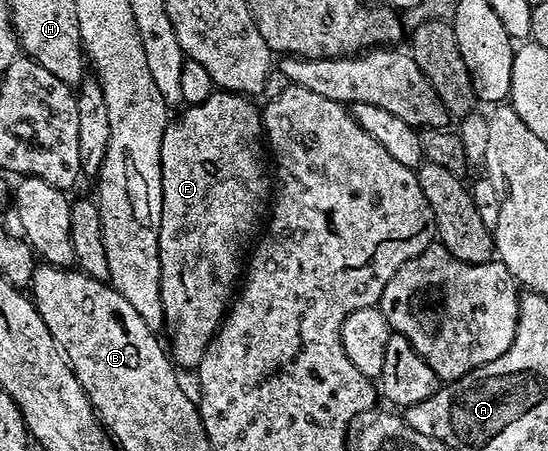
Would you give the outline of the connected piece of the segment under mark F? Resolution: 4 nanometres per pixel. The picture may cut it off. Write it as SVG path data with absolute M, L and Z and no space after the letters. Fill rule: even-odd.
M214 92L203 103L186 108L182 117L174 116L166 125L161 140L163 211L159 227L159 263L161 302L165 312L163 329L169 332L167 349L171 360L182 370L196 370L209 341L220 329L234 300L247 250L258 236L271 205L271 173L267 168L267 149L263 144L263 117L258 106L256 109L252 103L248 96L239 93Z

